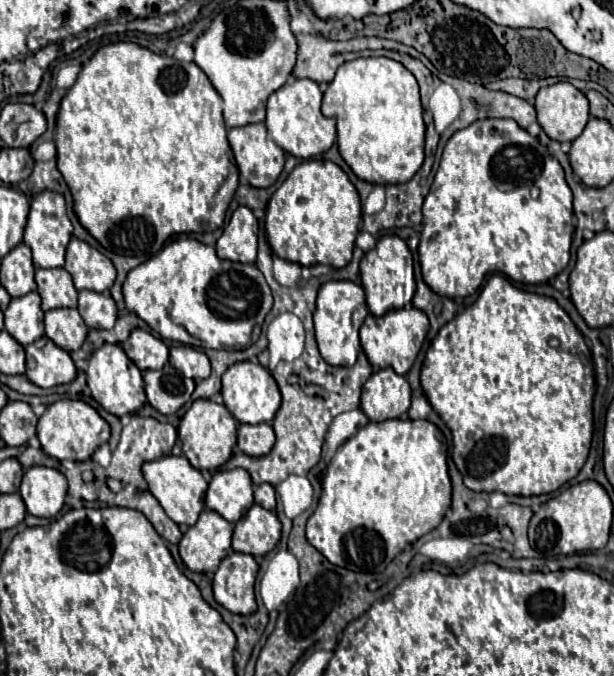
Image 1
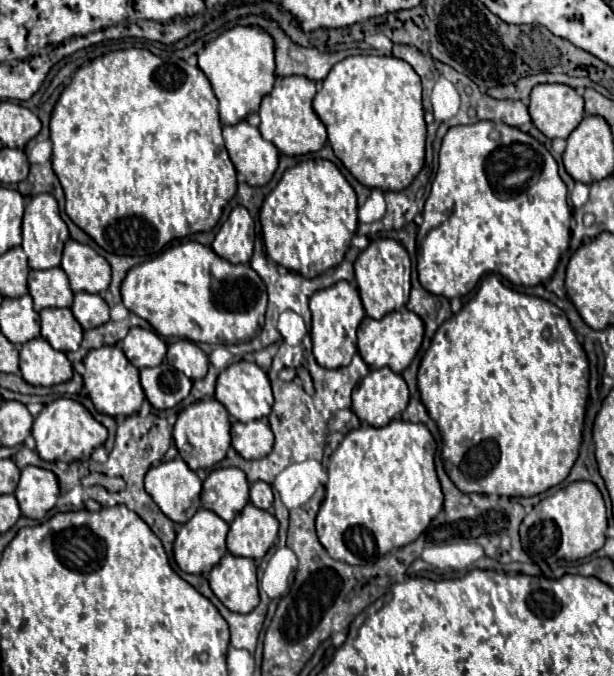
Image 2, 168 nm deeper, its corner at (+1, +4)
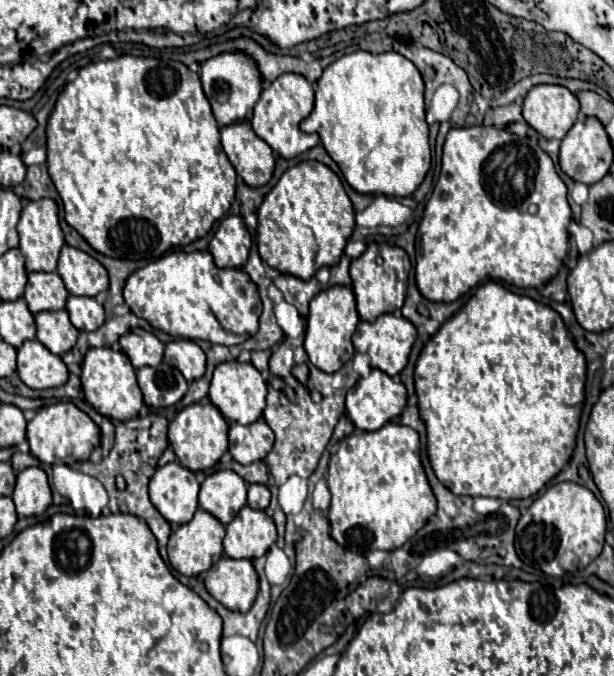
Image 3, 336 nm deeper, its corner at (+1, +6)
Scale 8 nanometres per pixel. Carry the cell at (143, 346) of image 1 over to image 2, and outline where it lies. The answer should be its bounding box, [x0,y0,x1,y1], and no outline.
[122,328,166,368]

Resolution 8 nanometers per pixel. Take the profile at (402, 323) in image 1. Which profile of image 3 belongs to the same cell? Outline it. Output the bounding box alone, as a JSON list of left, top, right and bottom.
[352,314,416,376]

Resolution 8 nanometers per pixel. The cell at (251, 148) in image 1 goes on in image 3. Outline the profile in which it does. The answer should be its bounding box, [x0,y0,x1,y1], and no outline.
[222,122,274,186]

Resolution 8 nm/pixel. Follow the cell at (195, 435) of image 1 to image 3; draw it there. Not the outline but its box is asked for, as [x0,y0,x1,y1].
[168,402,228,470]

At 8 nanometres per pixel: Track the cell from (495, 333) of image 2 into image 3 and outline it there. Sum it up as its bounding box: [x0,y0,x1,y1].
[415,282,584,500]

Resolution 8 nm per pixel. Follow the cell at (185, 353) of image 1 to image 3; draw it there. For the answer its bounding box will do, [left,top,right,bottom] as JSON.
[164,340,206,382]

